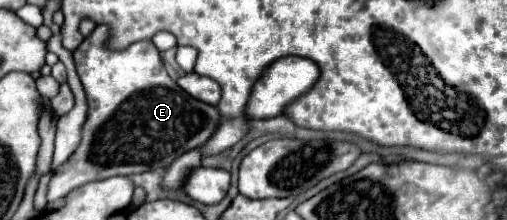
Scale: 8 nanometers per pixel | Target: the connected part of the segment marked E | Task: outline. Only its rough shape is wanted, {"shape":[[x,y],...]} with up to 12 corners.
{"shape":[[150,40],[74,50],[82,140],[48,202],[168,168],[222,124]]}

